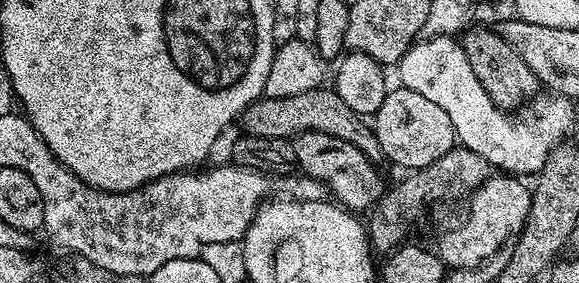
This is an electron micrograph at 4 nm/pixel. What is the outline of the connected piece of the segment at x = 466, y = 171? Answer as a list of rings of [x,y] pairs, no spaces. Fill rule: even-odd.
[[[462,146],[452,147],[449,153],[434,161],[433,165],[418,167],[411,170],[394,189],[389,188],[380,196],[380,202],[371,208],[366,215],[365,228],[368,232],[371,246],[377,251],[391,253],[405,244],[410,231],[408,226],[423,221],[428,213],[430,204],[442,200],[467,198],[482,186],[494,173],[494,169],[484,157],[480,157],[473,150]]]

